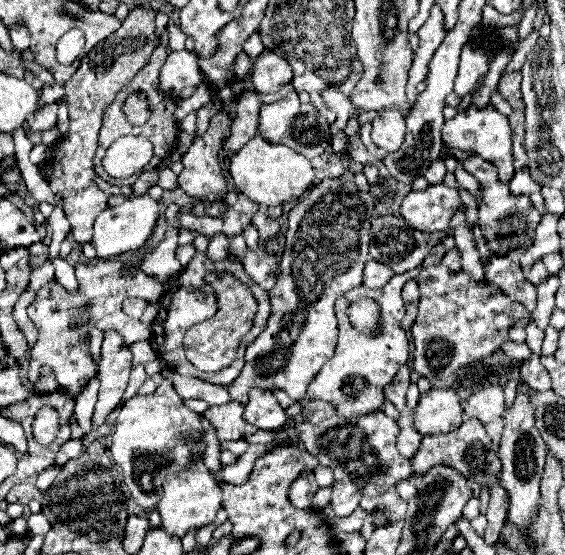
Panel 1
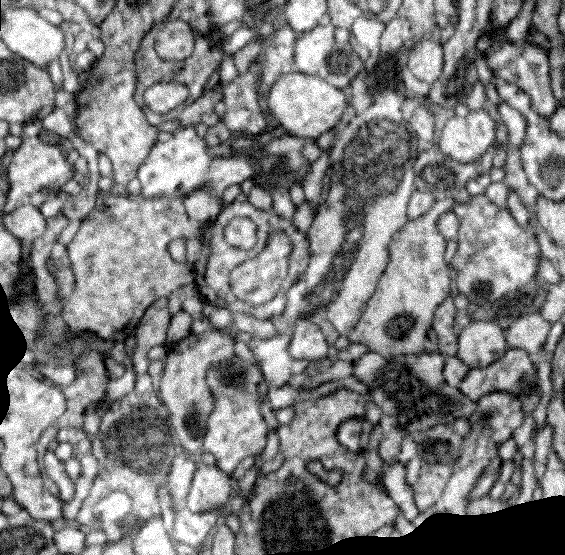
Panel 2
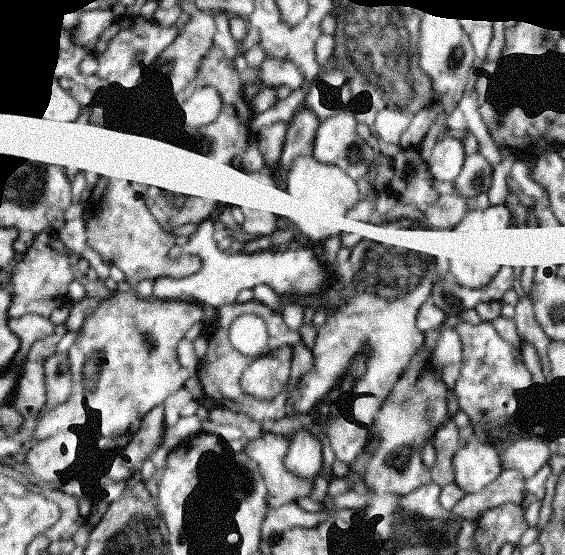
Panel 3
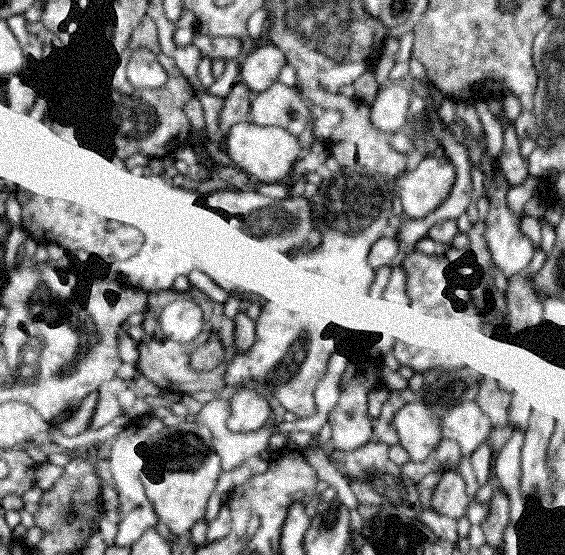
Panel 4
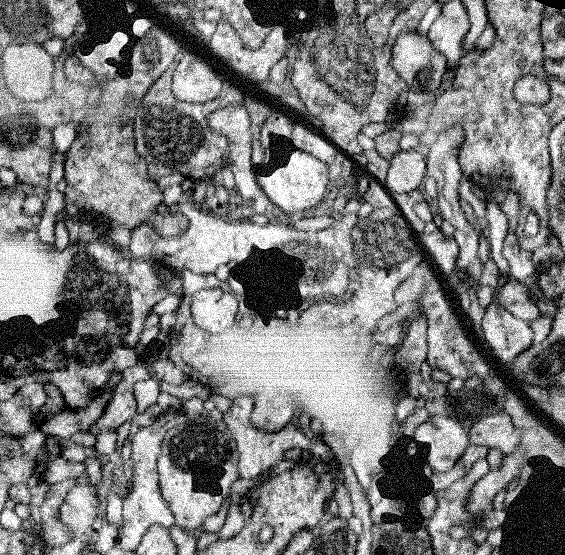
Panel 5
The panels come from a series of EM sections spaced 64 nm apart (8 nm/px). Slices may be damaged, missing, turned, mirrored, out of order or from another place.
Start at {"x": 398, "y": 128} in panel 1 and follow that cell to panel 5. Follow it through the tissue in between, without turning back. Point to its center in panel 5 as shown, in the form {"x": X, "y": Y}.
{"x": 406, "y": 171}

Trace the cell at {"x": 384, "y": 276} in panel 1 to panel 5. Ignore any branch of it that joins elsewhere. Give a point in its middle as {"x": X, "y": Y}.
{"x": 408, "y": 292}

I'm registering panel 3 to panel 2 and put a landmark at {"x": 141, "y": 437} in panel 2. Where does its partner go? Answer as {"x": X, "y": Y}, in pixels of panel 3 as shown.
{"x": 134, "y": 542}

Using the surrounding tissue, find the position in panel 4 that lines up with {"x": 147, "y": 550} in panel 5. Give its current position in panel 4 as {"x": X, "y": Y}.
{"x": 140, "y": 551}

